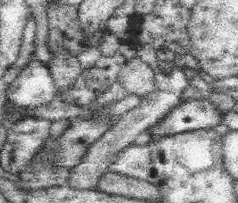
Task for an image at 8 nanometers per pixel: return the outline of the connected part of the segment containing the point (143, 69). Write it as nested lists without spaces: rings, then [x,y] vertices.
[[[138,55],[126,60],[121,66],[116,82],[121,84],[128,93],[143,97],[154,90],[154,72],[149,64],[143,62]]]

